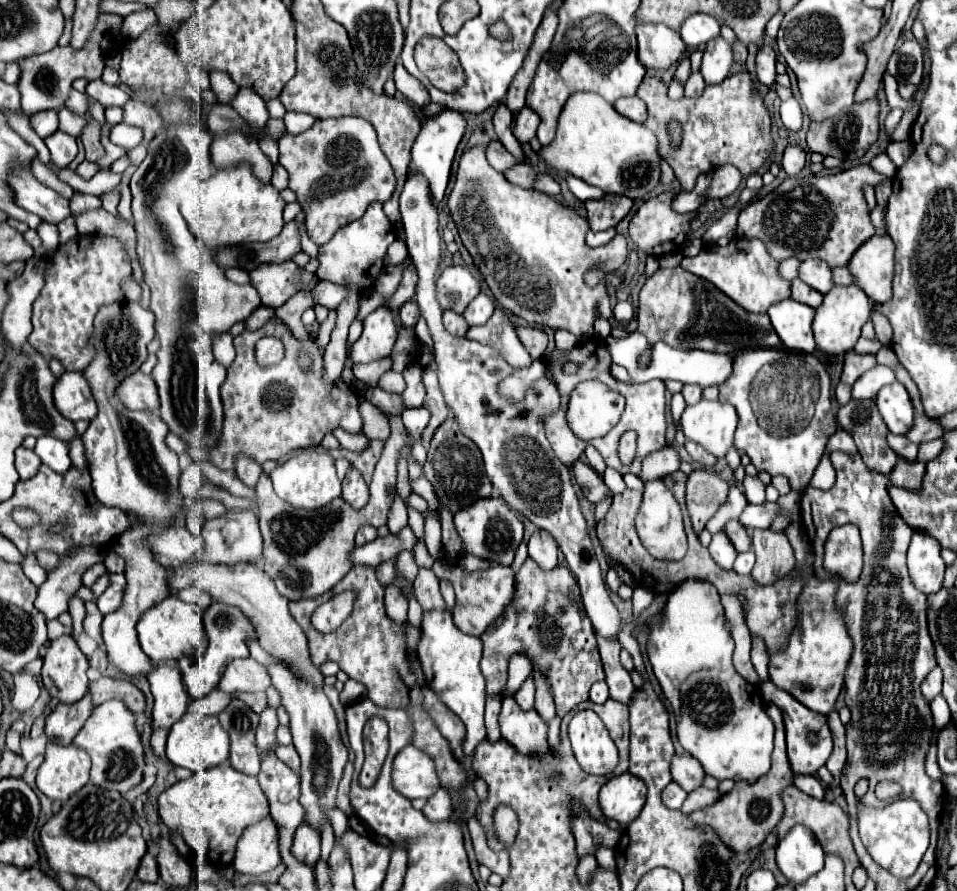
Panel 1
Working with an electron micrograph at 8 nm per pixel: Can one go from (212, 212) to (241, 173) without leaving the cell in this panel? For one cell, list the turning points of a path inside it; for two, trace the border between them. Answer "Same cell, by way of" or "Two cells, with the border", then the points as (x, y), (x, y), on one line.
Same cell, by way of (221, 191)

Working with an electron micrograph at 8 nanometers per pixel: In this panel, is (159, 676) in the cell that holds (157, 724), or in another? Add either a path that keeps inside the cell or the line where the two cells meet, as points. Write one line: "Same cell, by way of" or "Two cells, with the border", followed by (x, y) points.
Same cell, by way of (160, 700)

